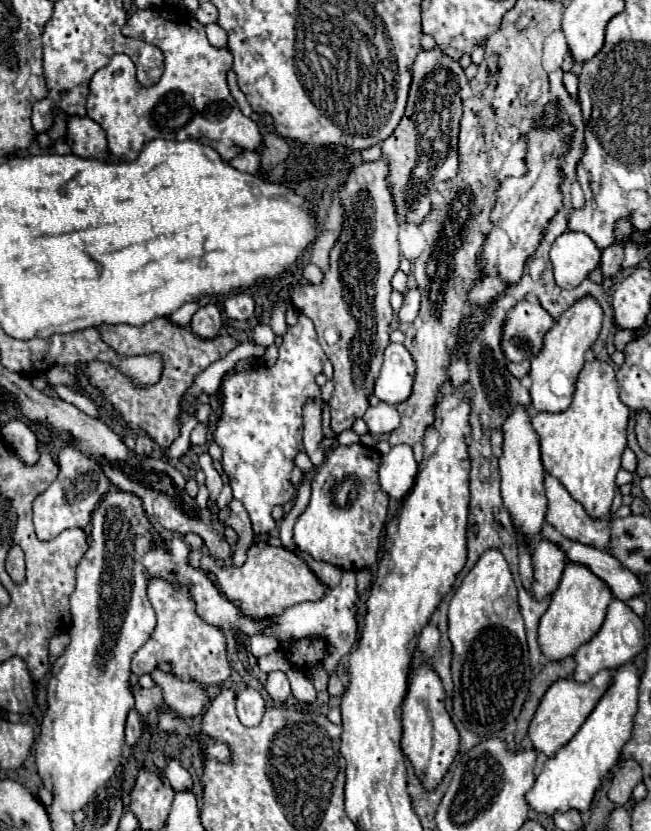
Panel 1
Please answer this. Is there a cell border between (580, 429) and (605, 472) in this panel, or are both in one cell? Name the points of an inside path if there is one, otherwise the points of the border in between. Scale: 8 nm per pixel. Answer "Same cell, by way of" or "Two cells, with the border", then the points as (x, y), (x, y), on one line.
Same cell, by way of (609, 472)

